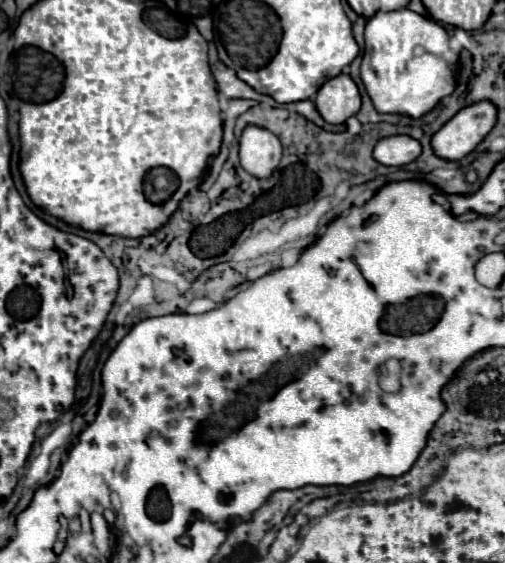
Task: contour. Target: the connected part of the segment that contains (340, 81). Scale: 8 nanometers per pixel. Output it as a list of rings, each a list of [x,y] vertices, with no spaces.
[[[340,73],[322,85],[314,103],[326,123],[344,123],[360,111],[360,93],[350,75]]]

